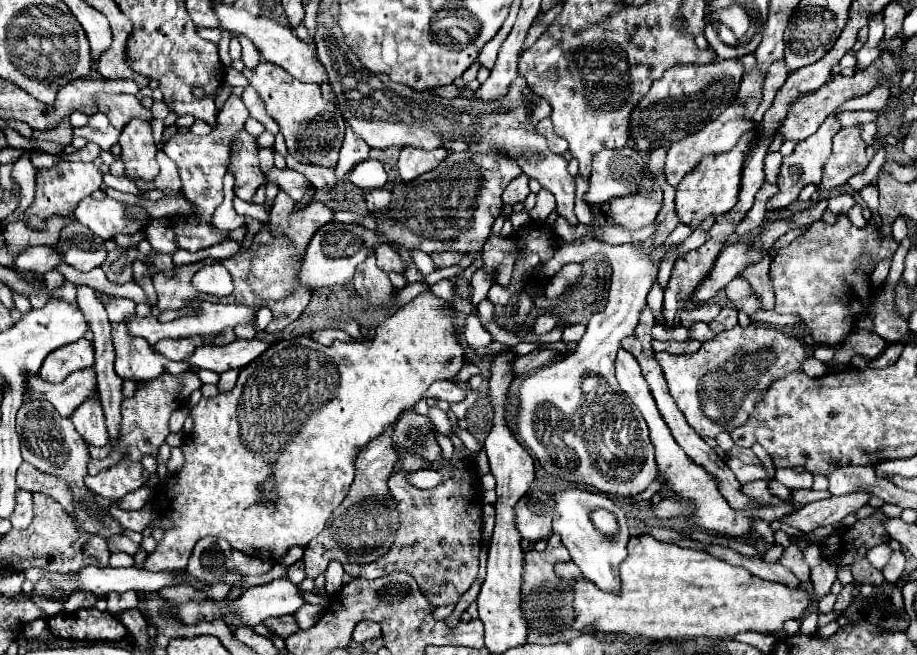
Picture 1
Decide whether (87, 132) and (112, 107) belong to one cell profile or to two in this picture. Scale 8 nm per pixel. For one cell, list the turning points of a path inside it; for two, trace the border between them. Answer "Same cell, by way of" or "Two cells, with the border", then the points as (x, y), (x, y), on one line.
Two cells, with the border (99, 111), (103, 112), (108, 117), (110, 124), (113, 124), (119, 131), (121, 131)

